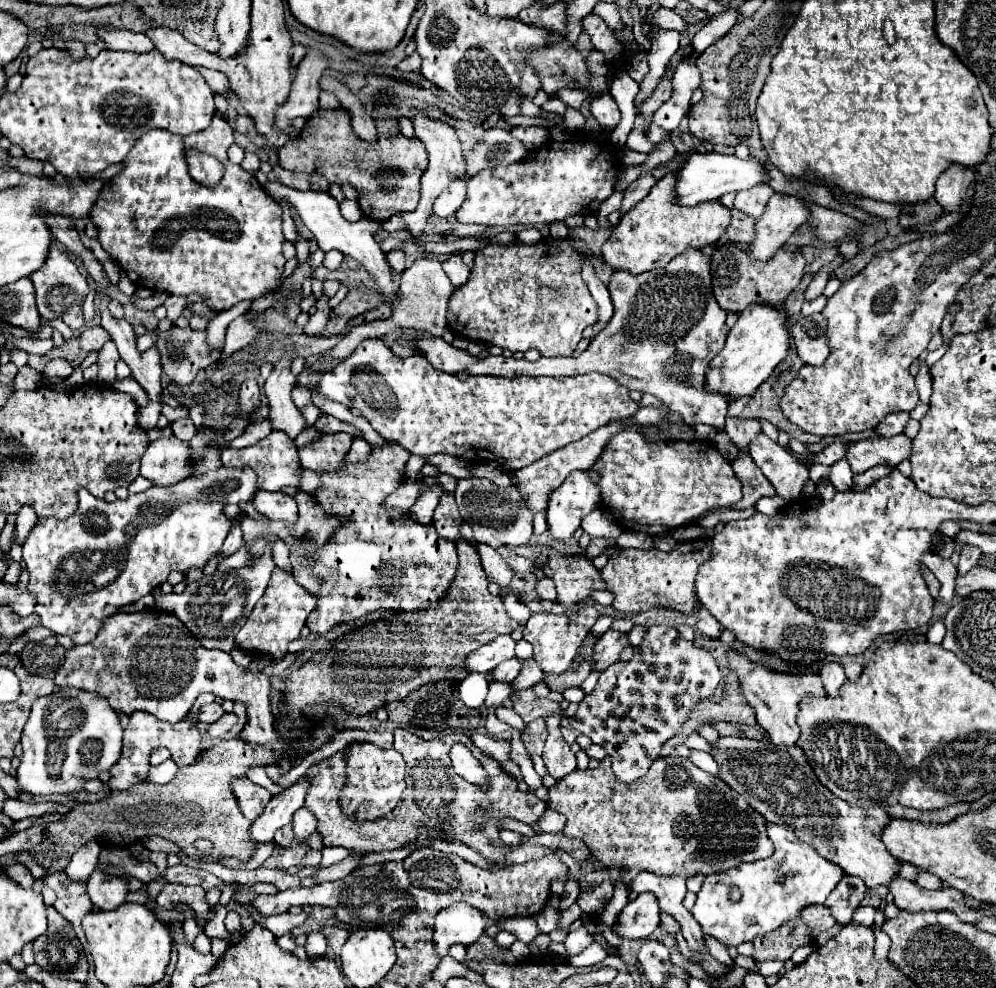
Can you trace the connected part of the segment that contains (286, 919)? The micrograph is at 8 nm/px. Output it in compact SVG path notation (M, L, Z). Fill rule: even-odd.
M246 905L245 908L257 923L261 923L263 927L267 927L275 937L281 937L281 935L289 933L293 927L303 925L305 919L307 919L307 913L299 913L299 915L283 913L283 915L272 915L266 917L260 915L252 905Z

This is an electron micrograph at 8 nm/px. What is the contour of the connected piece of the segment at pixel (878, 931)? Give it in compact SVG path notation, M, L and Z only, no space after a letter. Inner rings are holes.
M871 927L873 929L873 935L875 935L875 951L877 951L877 959L885 959L887 957L887 951L891 947L891 939L889 935L883 931L883 927Z

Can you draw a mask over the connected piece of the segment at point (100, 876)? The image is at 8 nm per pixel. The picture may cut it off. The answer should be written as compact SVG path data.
M95 869L87 881L87 893L97 909L113 911L129 895L129 881L125 877L107 875L101 869Z

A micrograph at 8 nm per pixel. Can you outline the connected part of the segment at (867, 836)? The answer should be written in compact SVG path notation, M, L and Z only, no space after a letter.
M719 737L711 757L719 765L719 779L737 791L765 821L789 827L797 839L815 847L821 857L839 865L847 875L861 877L867 887L879 887L897 877L897 859L883 847L879 835L889 823L883 807L853 807L827 791L815 777L799 747L775 747L769 739Z

